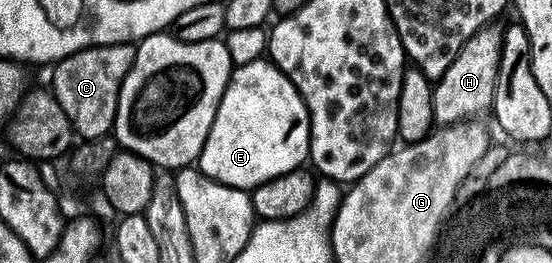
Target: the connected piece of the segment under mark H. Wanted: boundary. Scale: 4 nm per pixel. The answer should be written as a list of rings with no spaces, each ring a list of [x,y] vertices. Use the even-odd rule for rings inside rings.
[[[493,24],[484,26],[454,56],[454,64],[446,68],[442,77],[435,79],[432,88],[434,116],[441,127],[454,126],[458,122],[479,119],[480,114],[487,115],[492,108],[494,88],[498,80],[498,68],[502,60],[502,40],[504,26]]]

